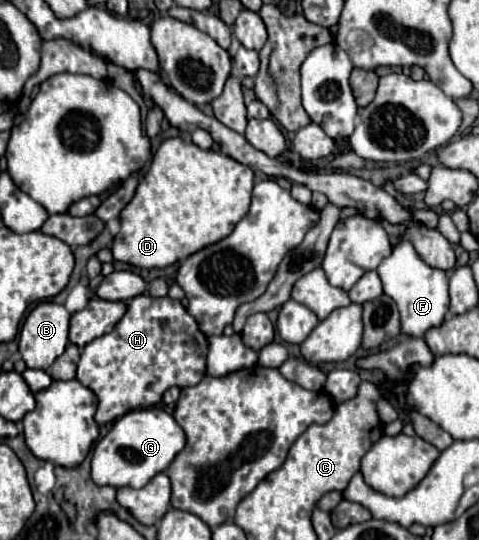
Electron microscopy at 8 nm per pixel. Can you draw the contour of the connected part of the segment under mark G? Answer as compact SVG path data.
M159 407L129 411L119 417L111 431L95 445L91 459L91 477L97 485L141 489L157 473L165 471L175 455L185 447L185 433L177 421Z

